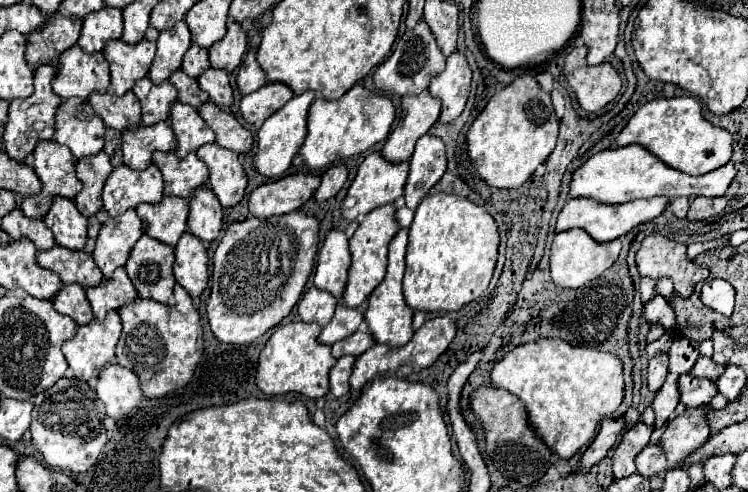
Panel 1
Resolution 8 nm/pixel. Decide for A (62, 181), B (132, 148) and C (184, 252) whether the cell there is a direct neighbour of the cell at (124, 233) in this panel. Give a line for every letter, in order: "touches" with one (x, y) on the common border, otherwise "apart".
A: apart
B: apart
C: apart

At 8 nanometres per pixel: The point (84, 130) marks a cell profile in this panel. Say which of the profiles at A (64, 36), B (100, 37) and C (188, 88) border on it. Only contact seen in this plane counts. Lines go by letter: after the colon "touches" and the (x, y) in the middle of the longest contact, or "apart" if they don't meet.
A: apart
B: apart
C: apart

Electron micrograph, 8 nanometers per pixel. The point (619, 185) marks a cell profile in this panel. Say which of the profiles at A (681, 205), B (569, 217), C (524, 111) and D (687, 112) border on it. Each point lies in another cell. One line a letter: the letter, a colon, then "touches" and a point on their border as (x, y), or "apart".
A: touches (680, 196)
B: touches (619, 203)
C: apart
D: touches (670, 165)

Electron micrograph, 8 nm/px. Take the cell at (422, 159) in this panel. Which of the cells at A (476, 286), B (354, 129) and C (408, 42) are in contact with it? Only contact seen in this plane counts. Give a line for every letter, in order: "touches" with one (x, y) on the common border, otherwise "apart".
A: touches (420, 202)
B: apart
C: apart

